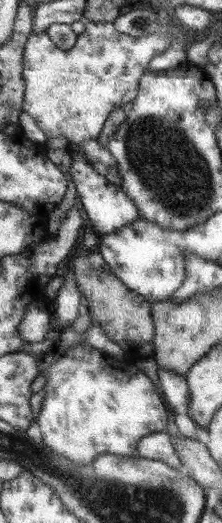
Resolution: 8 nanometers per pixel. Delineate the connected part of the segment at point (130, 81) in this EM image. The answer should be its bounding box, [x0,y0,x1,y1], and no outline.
[23,20,175,146]

